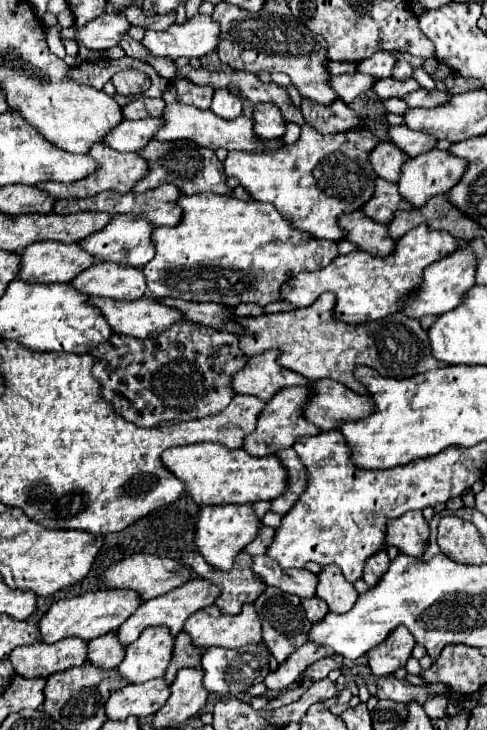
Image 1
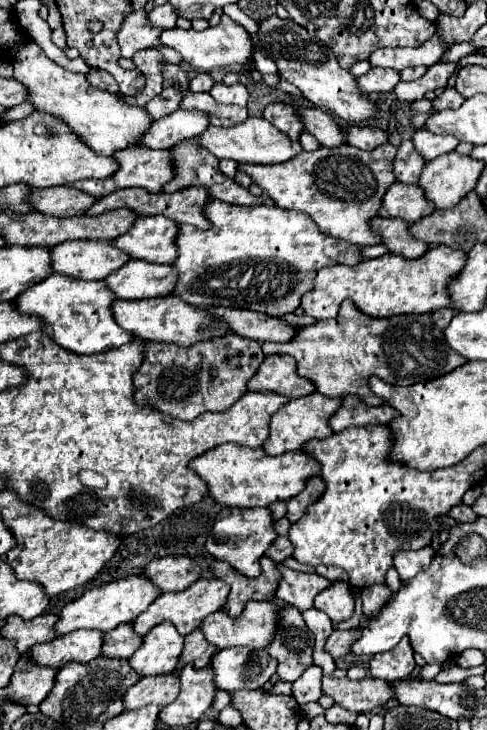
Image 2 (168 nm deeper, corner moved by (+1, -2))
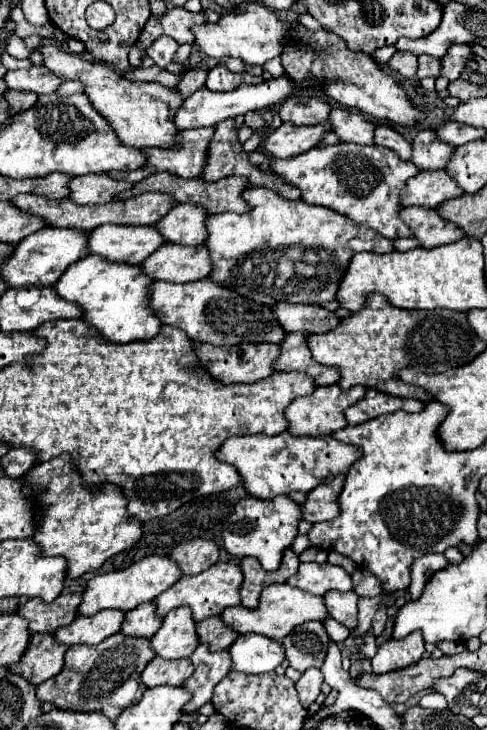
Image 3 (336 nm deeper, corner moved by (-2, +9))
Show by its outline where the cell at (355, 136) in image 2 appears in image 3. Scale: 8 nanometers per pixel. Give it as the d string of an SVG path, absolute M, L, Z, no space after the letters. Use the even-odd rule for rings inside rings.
M376 125L376 129L374 129L374 141L376 141L376 145L384 145L384 147L396 151L396 155L400 159L408 161L412 157L410 143L398 131L394 131L390 125Z

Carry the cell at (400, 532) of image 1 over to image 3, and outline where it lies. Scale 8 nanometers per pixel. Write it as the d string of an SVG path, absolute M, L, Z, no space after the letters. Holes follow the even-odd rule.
M426 553L424 557L420 557L412 563L412 567L410 567L410 587L408 587L412 599L420 597L420 589L424 589L426 577L430 577L438 569L444 569L444 563L448 563L448 561L442 553Z

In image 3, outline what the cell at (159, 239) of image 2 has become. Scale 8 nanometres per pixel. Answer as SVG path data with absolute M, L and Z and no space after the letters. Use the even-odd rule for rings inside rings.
M178 203L154 227L168 243L202 245L206 237L204 221L206 221L204 209L200 209L198 205Z

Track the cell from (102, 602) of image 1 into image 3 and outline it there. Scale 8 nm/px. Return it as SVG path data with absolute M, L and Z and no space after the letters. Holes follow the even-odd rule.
M160 555L144 557L144 559L136 561L134 565L130 565L128 569L92 577L82 593L82 603L78 605L76 613L86 615L86 617L96 615L102 609L120 609L126 613L126 611L138 607L140 603L154 601L162 591L170 589L170 585L174 585L180 579L180 575L182 573L180 573L178 565L172 563L170 557L160 557Z

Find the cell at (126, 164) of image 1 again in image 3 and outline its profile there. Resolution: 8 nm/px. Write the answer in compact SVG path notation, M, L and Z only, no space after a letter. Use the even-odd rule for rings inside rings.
M214 127L180 131L176 135L176 145L172 149L162 149L162 147L142 149L146 155L146 165L142 165L132 173L126 173L126 181L136 183L158 171L166 171L184 179L198 177L206 163L206 149L208 141L212 139L212 133Z

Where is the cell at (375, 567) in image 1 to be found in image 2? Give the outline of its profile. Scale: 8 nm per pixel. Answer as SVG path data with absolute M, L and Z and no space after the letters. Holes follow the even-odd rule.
M367 586L361 592L361 600L363 600L363 614L367 616L377 616L377 612L381 612L381 608L389 602L391 590L387 586Z

